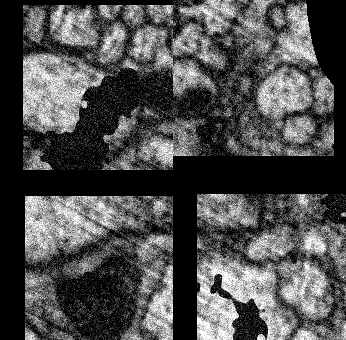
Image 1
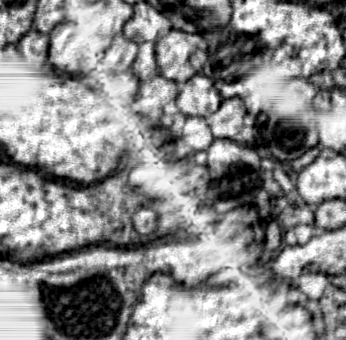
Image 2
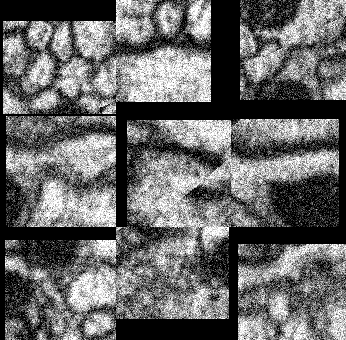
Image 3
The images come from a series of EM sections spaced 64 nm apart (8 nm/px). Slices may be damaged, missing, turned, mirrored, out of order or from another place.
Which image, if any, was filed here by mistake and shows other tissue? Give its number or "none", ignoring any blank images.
none

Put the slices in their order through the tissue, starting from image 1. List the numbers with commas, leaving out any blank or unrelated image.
1, 2, 3

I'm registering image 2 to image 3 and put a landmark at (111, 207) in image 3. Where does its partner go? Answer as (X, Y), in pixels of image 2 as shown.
(215, 314)

